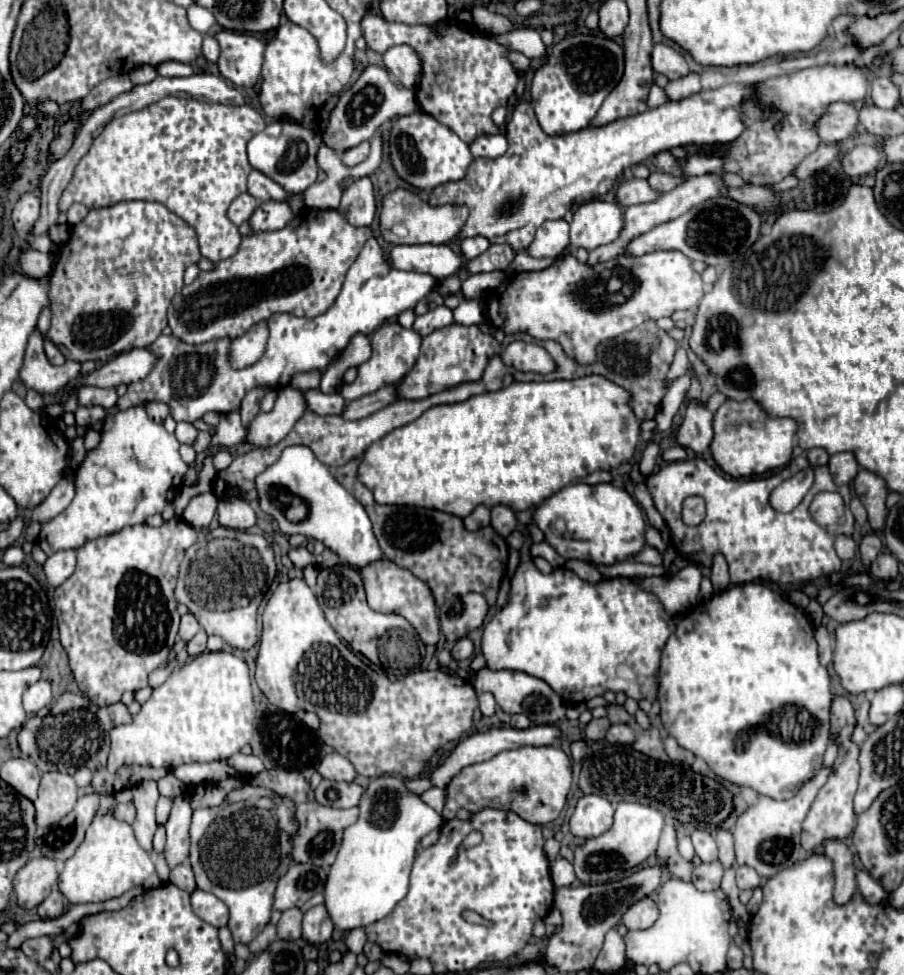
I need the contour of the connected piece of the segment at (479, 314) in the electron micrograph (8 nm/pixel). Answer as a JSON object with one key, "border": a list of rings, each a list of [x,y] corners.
{"border":[[[462,300],[462,304],[454,310],[454,322],[462,326],[482,324],[486,322],[486,314],[480,300]]]}

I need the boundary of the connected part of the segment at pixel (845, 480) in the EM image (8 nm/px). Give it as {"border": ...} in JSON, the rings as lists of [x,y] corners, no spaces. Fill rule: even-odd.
{"border":[[[840,452],[840,454],[830,456],[828,468],[836,480],[836,486],[842,486],[842,484],[850,484],[854,480],[854,476],[858,472],[858,462],[852,452]]]}

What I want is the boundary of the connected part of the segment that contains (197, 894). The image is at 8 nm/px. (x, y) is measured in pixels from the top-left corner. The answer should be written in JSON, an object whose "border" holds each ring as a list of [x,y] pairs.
{"border":[[[194,890],[190,894],[190,902],[192,902],[192,910],[196,912],[196,916],[200,916],[204,922],[220,928],[226,926],[228,922],[228,908],[222,900],[218,900],[212,892],[204,892],[204,890]]]}

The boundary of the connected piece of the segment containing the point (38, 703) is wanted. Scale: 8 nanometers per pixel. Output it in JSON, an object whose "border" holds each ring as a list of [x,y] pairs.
{"border":[[[38,680],[24,692],[24,710],[30,716],[36,714],[40,708],[50,706],[50,702],[52,702],[52,694],[50,694],[50,684],[46,680]]]}

